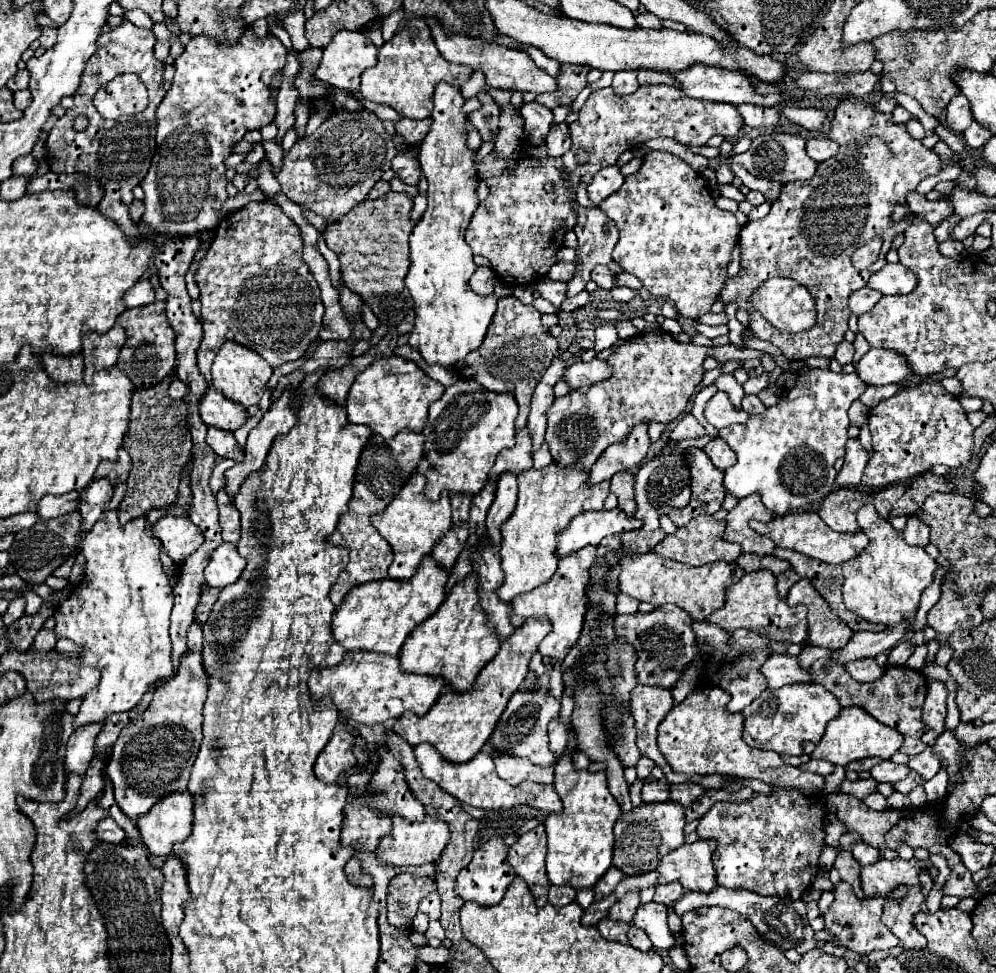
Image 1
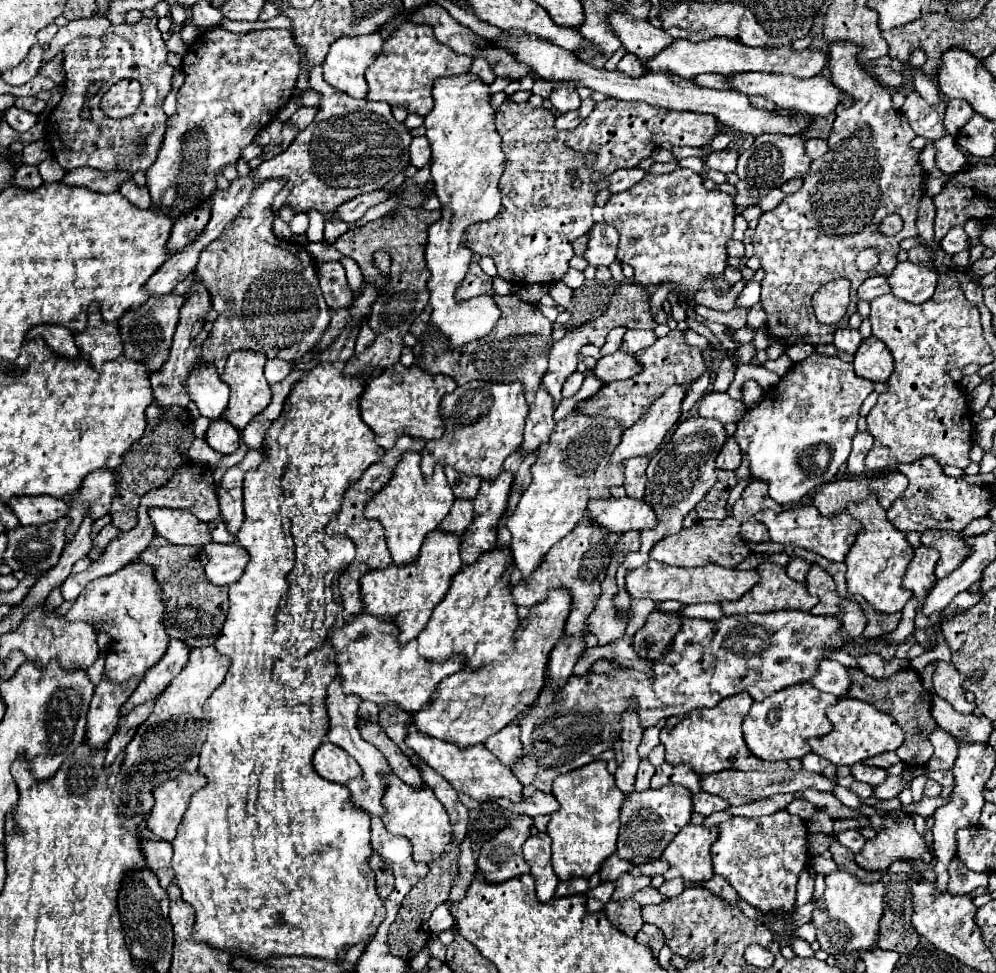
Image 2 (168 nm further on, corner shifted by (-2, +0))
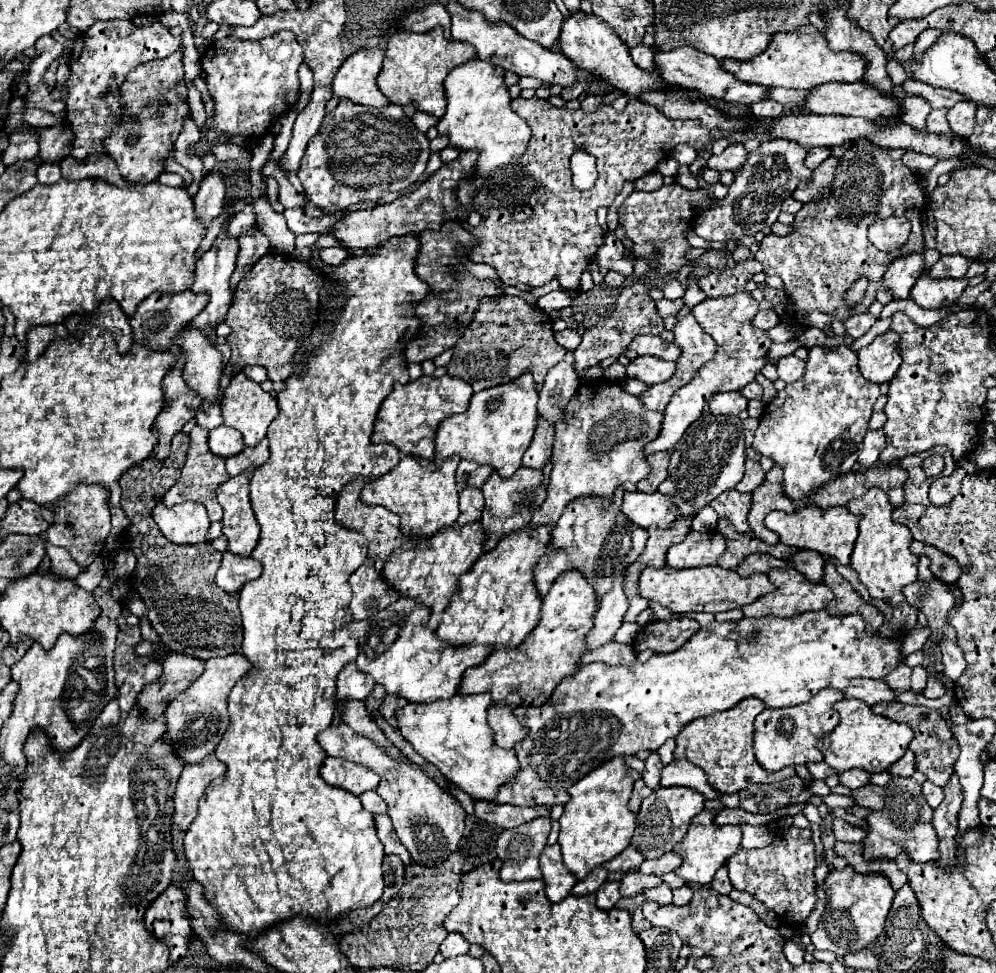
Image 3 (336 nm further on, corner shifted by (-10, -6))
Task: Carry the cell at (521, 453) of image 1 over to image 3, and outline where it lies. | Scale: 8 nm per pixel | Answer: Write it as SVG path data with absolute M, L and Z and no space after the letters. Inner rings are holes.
M566 353L566 357L548 371L544 389L540 391L538 401L538 415L548 421L550 425L558 425L564 421L564 407L568 405L568 399L576 393L580 385L580 379L576 379L574 367L572 367L572 353Z

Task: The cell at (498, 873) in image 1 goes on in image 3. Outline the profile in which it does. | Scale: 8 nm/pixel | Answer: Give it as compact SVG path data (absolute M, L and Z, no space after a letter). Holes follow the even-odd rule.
M538 817L516 829L506 829L496 841L496 853L502 861L500 879L528 881L542 879L538 857L550 833L550 819Z

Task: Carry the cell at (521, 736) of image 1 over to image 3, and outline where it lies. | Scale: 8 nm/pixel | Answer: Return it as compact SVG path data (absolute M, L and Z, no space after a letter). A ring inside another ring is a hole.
M624 571L616 577L616 583L608 595L600 601L598 611L594 613L594 627L586 635L586 649L594 651L606 643L612 641L614 633L622 625L624 611L628 609L628 599L622 591L622 581L624 581Z

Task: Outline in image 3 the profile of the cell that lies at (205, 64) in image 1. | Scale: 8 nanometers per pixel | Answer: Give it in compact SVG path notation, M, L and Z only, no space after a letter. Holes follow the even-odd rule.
M280 31L260 41L224 39L224 45L210 45L200 59L200 67L208 93L212 95L214 115L206 117L200 139L190 151L202 159L214 145L230 145L236 135L244 137L248 143L258 143L270 133L278 117L294 109L300 97L298 67L302 61L302 47L290 31Z

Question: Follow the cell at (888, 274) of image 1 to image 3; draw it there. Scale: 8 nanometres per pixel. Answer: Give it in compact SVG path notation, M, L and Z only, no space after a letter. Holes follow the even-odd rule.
M924 271L916 285L910 291L910 299L920 305L922 309L942 309L952 305L962 291L968 287L968 279L960 277L960 279L932 279L928 275L928 271Z

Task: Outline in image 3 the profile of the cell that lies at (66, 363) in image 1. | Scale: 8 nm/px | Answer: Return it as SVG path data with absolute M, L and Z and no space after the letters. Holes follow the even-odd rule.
M44 325L34 327L27 334L27 345L24 355L24 362L36 361L46 350L55 337L68 337L68 331L64 325Z

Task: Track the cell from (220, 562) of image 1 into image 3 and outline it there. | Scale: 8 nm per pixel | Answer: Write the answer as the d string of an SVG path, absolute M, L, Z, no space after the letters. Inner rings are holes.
M230 551L222 553L222 565L216 573L216 585L228 593L240 591L242 583L260 577L262 563L252 557L240 557Z

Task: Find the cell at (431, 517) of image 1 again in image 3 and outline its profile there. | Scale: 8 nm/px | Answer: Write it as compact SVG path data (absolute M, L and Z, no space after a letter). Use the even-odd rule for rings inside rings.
M404 455L390 473L364 487L362 501L396 513L402 519L402 533L408 535L408 539L416 539L416 543L426 541L442 527L454 525L458 519L458 489L454 483L458 461L460 459L446 459L442 467L436 467L434 461Z

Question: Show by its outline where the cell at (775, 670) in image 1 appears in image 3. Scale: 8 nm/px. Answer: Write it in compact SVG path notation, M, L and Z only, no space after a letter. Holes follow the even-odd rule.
M854 679L854 685L844 693L848 699L860 699L866 705L894 701L894 691L882 679Z

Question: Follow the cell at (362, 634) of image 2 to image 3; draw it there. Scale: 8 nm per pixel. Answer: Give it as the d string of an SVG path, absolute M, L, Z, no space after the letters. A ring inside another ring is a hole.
M400 597L380 613L364 619L352 621L348 629L358 639L358 659L356 663L366 663L364 675L370 675L378 685L386 689L388 695L400 695L410 703L430 703L436 699L450 699L468 667L486 659L492 651L490 647L448 647L440 643L434 631L428 631L428 607L412 603L412 599Z

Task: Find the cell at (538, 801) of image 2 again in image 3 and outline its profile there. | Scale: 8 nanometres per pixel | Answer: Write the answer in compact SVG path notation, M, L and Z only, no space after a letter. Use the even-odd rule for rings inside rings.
M476 801L474 805L474 813L476 817L488 821L488 823L496 823L504 829L514 829L522 823L528 823L536 817L548 817L550 809L544 805L534 805L534 807L514 807L514 805L498 805L492 801Z

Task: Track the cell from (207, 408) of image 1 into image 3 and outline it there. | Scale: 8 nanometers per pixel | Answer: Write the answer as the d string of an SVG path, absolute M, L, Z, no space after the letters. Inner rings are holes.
M182 331L176 345L186 353L186 365L182 377L186 385L200 395L200 399L210 403L220 403L224 391L220 387L220 377L224 369L222 353L204 339L198 331Z

